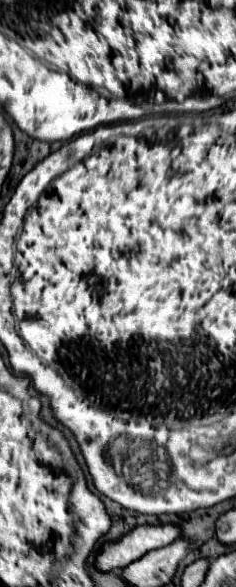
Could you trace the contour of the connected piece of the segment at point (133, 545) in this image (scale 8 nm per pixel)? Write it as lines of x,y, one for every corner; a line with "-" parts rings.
141,525
131,533
123,535
117,543
105,543
103,551
97,555
97,567
101,571
123,569
135,559
143,557
153,549
161,549
173,543
181,535
175,525

